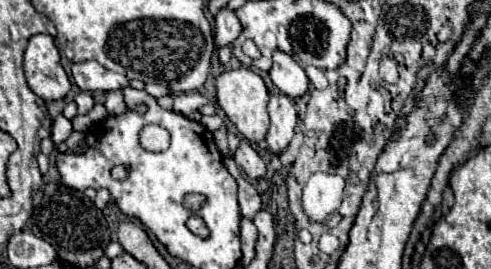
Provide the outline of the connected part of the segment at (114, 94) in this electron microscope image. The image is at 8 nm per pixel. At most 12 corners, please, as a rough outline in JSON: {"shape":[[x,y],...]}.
{"shape":[[109,91],[105,109],[109,115],[127,113],[121,91]]}

